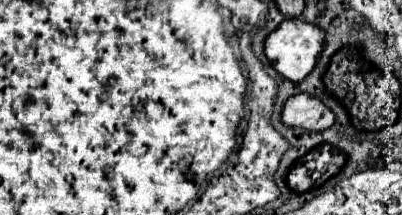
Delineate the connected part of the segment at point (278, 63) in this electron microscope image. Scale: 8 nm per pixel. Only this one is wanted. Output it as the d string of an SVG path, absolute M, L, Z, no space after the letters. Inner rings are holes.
M286 18L276 30L272 30L264 40L264 54L270 64L278 70L278 74L288 82L302 82L314 68L318 54L322 52L322 30L318 26L310 26L302 22L302 18Z

